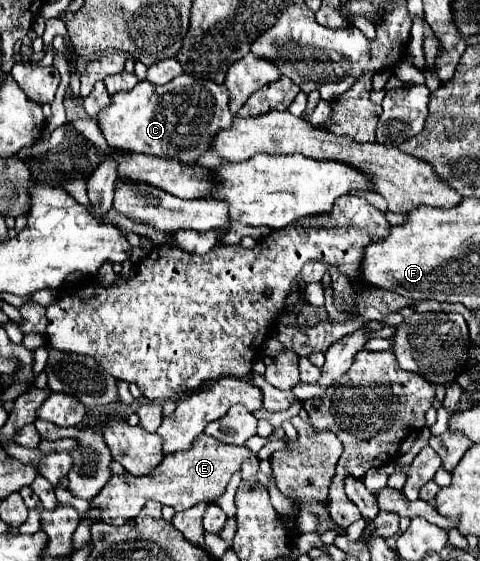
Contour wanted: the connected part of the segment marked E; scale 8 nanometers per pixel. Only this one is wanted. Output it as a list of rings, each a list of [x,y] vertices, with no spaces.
[[[199,435],[191,449],[175,455],[167,455],[159,467],[155,467],[153,475],[147,475],[143,479],[131,477],[131,475],[111,475],[107,485],[101,489],[97,497],[91,499],[91,507],[101,507],[101,521],[123,525],[129,519],[133,519],[143,503],[147,499],[155,499],[161,505],[171,505],[175,511],[185,511],[201,501],[213,501],[219,499],[225,493],[225,487],[231,479],[231,475],[239,473],[241,463],[247,459],[257,457],[251,449],[243,447],[227,447],[225,443],[219,443],[217,439],[211,439],[209,435]]]

